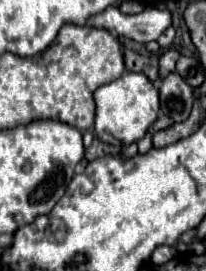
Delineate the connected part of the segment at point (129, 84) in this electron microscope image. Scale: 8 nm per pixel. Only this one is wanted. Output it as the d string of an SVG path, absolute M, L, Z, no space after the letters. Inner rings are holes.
M124 72L118 80L100 86L94 92L94 104L96 104L96 118L94 118L96 136L102 142L104 142L104 136L110 136L122 146L144 138L148 128L154 124L160 108L158 90L144 74L138 74L138 72Z

